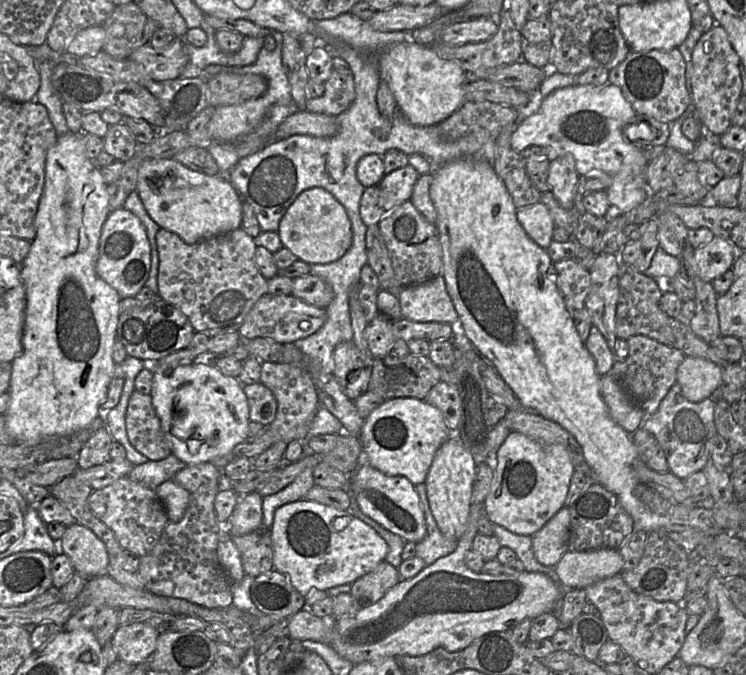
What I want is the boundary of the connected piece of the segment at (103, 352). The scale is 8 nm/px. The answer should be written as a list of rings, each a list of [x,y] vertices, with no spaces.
[[[68,132],[59,136],[56,143],[48,150],[45,162],[44,185],[34,217],[35,237],[26,258],[20,264],[20,275],[25,286],[26,308],[22,336],[23,351],[12,362],[12,374],[8,390],[10,401],[4,415],[7,432],[14,443],[35,445],[47,437],[67,435],[87,427],[100,415],[100,407],[105,400],[109,383],[113,377],[115,363],[112,358],[116,340],[119,307],[121,297],[118,292],[101,279],[96,273],[96,261],[101,231],[109,215],[109,195],[107,185],[94,160],[87,157],[80,134]]]

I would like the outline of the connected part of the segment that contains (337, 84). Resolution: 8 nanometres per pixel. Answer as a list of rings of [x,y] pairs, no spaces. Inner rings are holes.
[[[335,69],[324,83],[325,90],[321,97],[307,99],[306,110],[312,113],[337,117],[345,112],[356,97],[354,77]]]

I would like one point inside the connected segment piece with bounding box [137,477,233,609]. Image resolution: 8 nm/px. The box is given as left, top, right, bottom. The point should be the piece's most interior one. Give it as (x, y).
(183, 564)

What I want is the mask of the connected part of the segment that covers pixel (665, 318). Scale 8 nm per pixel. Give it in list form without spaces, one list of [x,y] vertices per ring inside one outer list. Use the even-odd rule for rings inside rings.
[[[621,263],[619,298],[616,308],[616,334],[618,338],[628,340],[635,335],[645,335],[662,344],[681,350],[686,356],[710,360],[721,368],[729,365],[712,345],[692,331],[689,323],[672,318],[661,309],[662,295],[663,291],[656,279],[637,271],[628,264]]]

